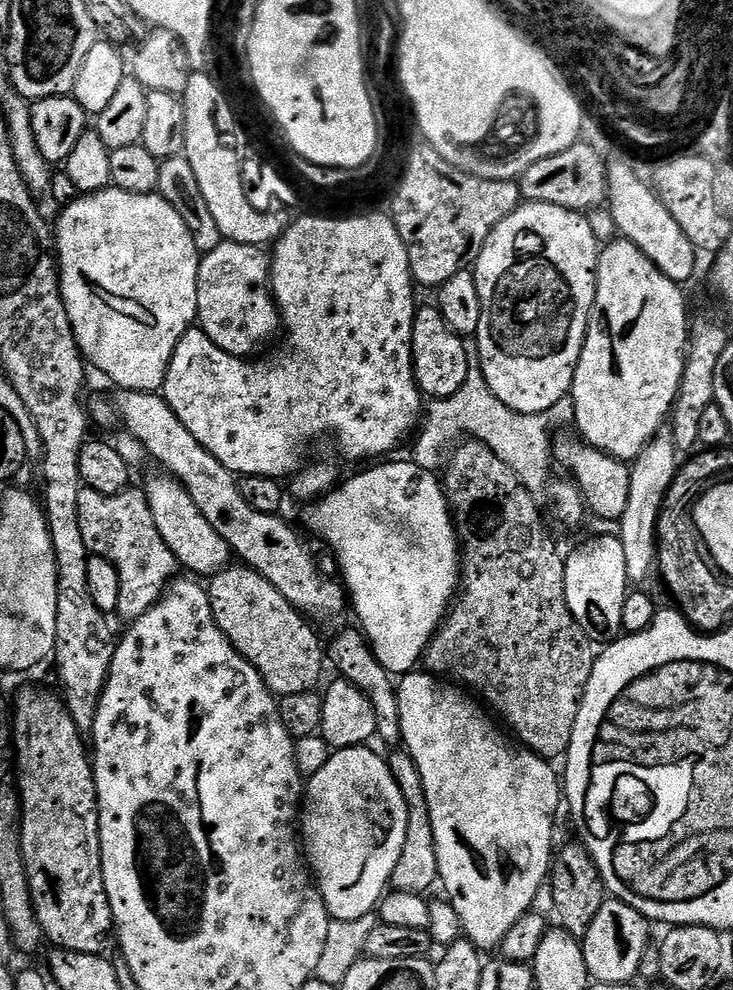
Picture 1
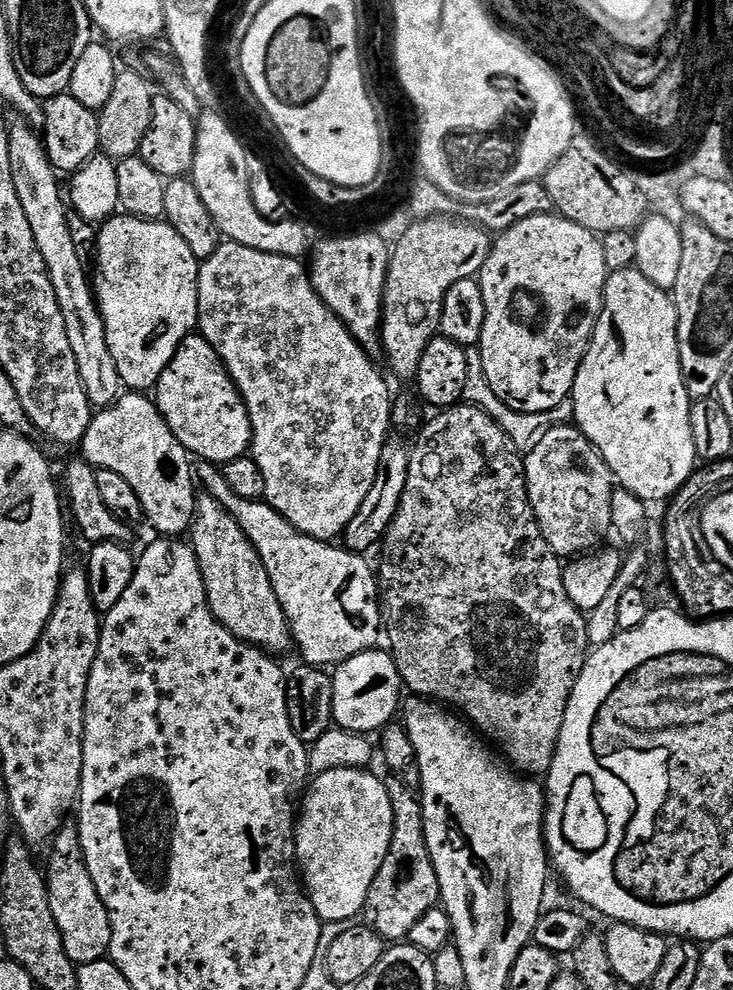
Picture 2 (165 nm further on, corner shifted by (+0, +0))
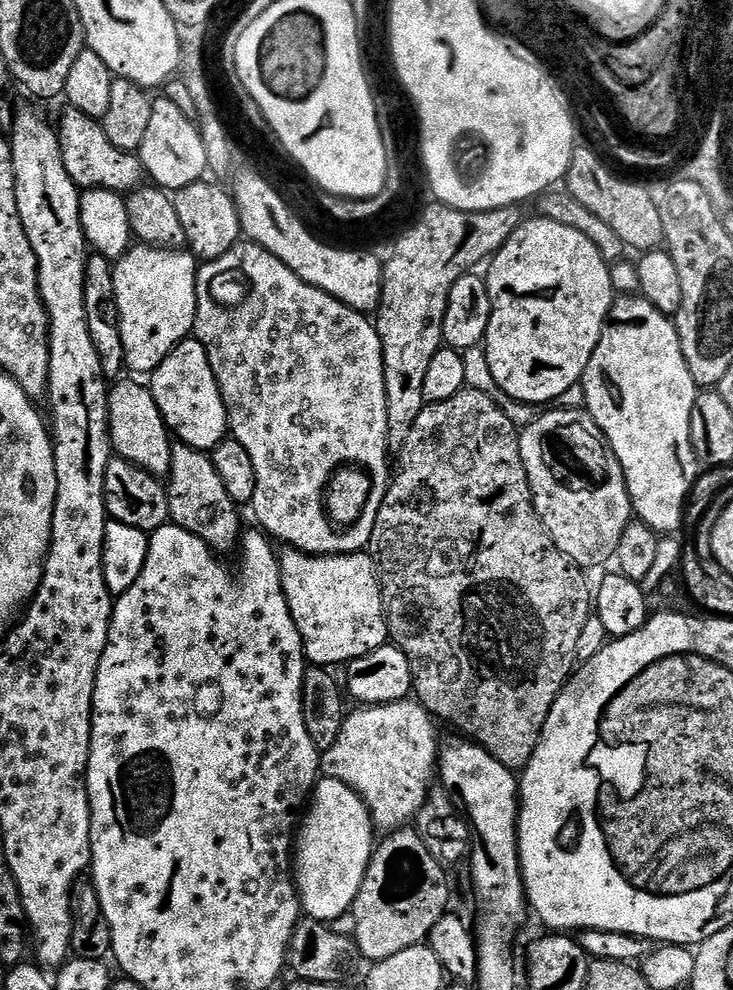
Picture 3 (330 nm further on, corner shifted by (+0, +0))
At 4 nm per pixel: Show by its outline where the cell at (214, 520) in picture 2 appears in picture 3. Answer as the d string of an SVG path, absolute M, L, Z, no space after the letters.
M175 441L171 450L171 468L168 475L168 517L171 523L202 538L212 550L225 554L242 538L239 507L229 498L222 478L214 468L211 457L189 444Z

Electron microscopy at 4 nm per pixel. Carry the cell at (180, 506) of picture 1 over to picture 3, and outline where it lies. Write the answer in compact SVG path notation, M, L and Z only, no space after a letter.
M128 379L115 383L109 389L108 430L113 451L152 476L167 477L171 468L171 435L154 402L151 389Z

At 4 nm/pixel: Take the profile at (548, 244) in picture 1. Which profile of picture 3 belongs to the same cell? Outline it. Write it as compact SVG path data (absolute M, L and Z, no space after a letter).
M525 219L524 225L510 234L508 241L487 265L486 279L492 313L482 347L486 362L490 362L494 382L498 382L507 396L523 404L548 406L552 404L551 400L566 395L575 384L577 387L583 381L594 346L598 346L602 330L608 323L614 293L608 273L610 266L586 234L578 234L578 230L562 226L562 222L535 219Z

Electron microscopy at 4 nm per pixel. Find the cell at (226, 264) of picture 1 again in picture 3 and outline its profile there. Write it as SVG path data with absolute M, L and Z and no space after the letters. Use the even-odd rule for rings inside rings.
M251 242L234 245L222 258L209 260L199 265L196 273L196 327L194 339L202 342L206 354L210 358L210 366L214 370L214 378L218 382L218 390L222 394L222 402L228 411L228 427L231 439L242 442L254 462L256 485L250 511L256 515L261 529L269 537L275 538L281 545L297 548L307 552L309 556L346 556L350 552L365 551L372 543L372 535L376 532L376 514L384 505L384 495L388 493L390 483L390 453L388 451L388 423L386 422L386 378L384 377L384 359L382 358L382 342L378 338L375 323L365 313L356 312L350 306L338 302L330 294L302 282L294 270L290 270L274 254L270 254L262 246ZM359 460L367 464L376 475L376 498L372 500L374 513L364 516L360 525L345 537L332 536L320 514L320 490L323 488L325 476L329 469L340 461Z

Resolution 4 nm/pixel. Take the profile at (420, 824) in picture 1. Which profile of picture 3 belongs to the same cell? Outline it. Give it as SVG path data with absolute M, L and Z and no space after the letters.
M415 827L399 828L396 832L387 833L381 840L384 841L375 845L372 861L368 863L362 886L351 910L357 923L354 939L361 957L368 962L394 958L394 954L410 950L410 946L425 943L438 918L442 918L445 912L449 911L448 899L452 896L451 890L448 889L449 873L443 864L436 861L434 854L430 854L429 844L423 841Z

